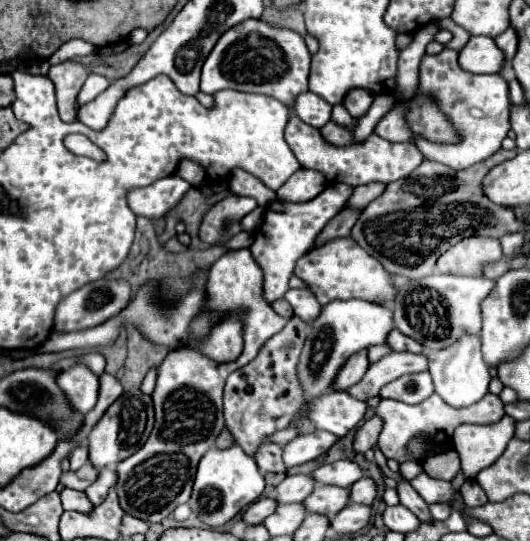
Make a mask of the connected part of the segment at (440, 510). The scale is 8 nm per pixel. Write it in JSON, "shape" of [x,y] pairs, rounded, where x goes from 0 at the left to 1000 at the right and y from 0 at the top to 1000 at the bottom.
{"shape":[[[813,930],[813,933],[809,933],[809,945],[813,945],[817,959],[840,963],[840,959],[851,952],[851,933],[847,933],[847,930]]]}

